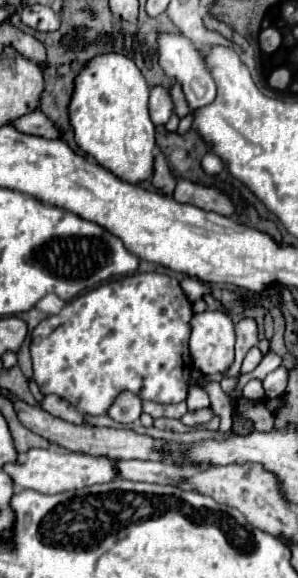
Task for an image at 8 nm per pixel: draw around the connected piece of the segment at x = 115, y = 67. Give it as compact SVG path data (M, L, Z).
M117 53L95 57L77 77L69 105L77 145L119 179L139 185L153 175L155 125L149 115L149 87L137 65Z

